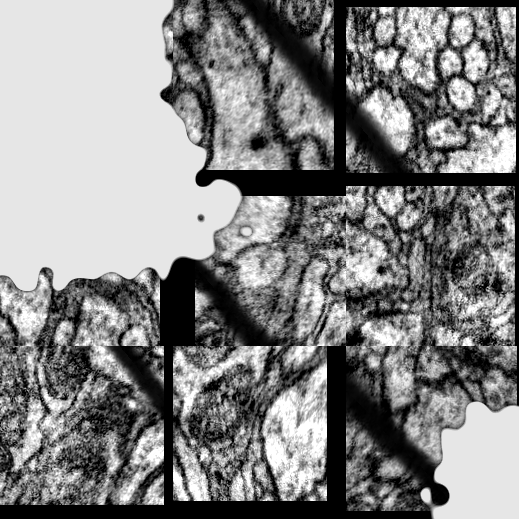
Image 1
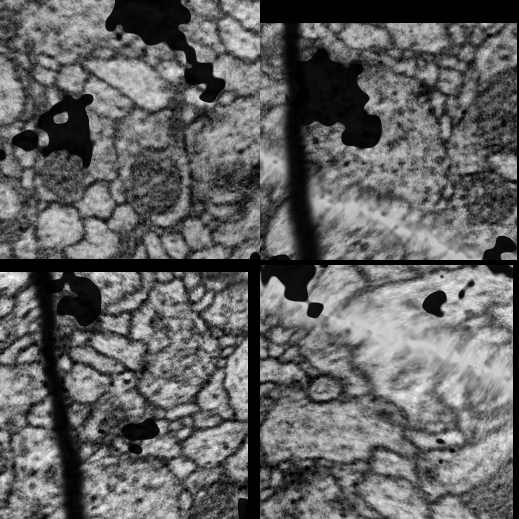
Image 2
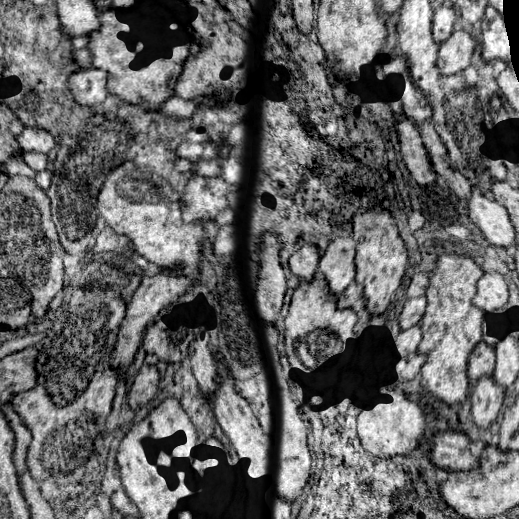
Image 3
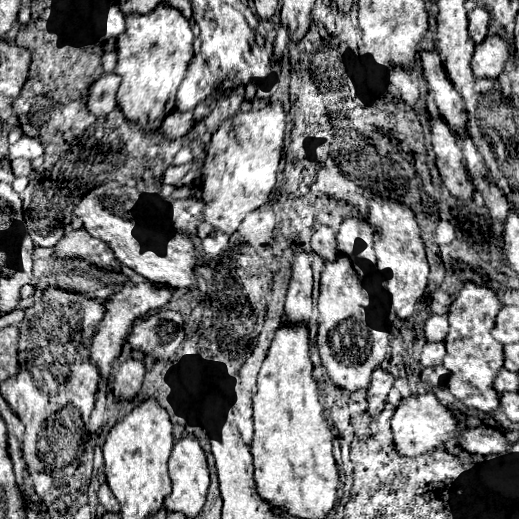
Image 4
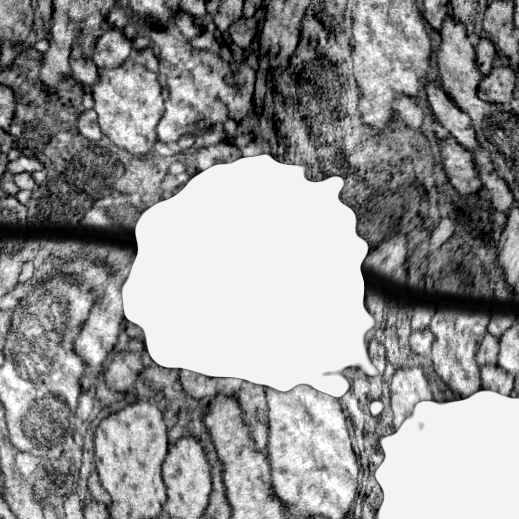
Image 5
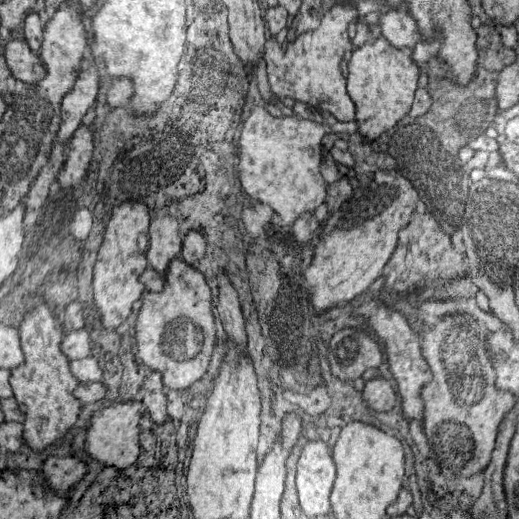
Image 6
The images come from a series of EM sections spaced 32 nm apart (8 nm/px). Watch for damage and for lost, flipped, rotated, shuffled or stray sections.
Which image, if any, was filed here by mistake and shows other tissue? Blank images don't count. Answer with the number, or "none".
2

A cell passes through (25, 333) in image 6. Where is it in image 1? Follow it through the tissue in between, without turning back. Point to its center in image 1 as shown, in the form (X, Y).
(421, 26)

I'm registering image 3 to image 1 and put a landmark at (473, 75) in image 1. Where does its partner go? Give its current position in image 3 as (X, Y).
(502, 377)

